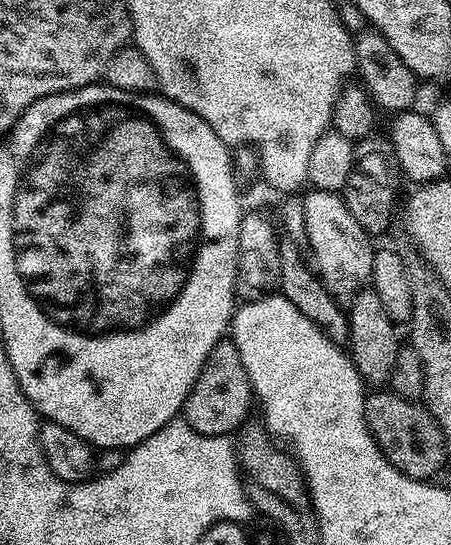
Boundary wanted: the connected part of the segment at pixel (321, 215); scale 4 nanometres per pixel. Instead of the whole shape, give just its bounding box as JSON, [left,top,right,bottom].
[301,188,376,302]

